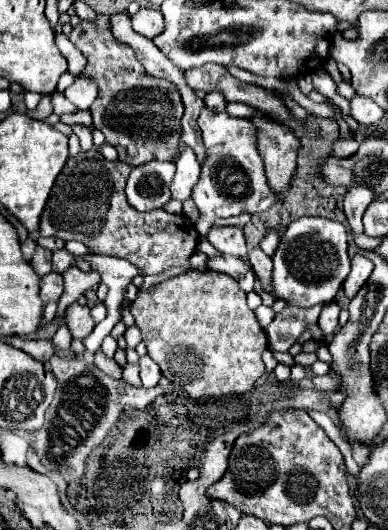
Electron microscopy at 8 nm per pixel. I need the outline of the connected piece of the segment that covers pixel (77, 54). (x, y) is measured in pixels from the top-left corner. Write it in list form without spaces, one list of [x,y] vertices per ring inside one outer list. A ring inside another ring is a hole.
[[[58,34],[58,36],[56,36],[56,46],[60,48],[62,56],[64,56],[66,62],[68,62],[68,72],[76,78],[78,72],[82,72],[82,68],[86,66],[86,58],[82,56],[82,52],[80,52],[64,34]]]

